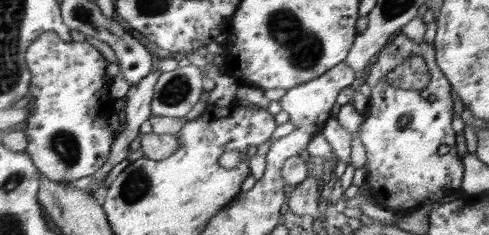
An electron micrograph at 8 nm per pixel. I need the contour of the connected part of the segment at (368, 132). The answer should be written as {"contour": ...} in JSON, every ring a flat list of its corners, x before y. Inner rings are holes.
{"contour":[[399,32,392,42,386,43,378,51,378,59,368,72,366,84,370,86,371,94,367,100,367,109,364,115,360,140,366,149,366,164,364,168,368,170,366,183,370,188,370,196,376,204,384,208,390,208,403,215,411,214,420,208,429,206,439,201,441,198,453,194,461,188,463,182,463,163,457,155,456,135,452,130,452,87,446,75,438,68,435,57,435,46,427,41,414,42,407,35],[412,55,422,55,428,65,430,82,422,90,402,90,396,86,390,86,386,82,386,73,402,64,406,58]]}

